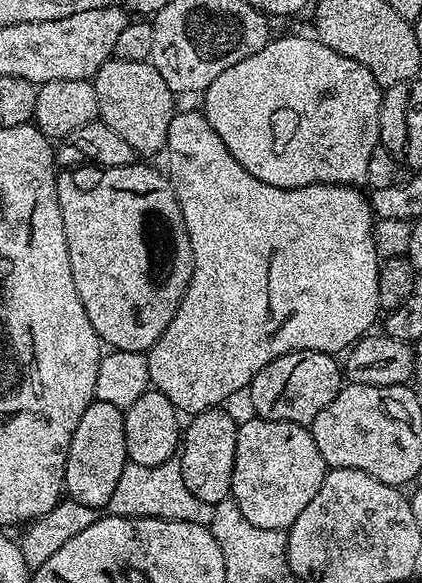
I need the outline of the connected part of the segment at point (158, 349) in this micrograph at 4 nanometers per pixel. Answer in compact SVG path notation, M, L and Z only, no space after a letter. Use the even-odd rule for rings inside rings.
M199 111L176 112L169 123L166 157L166 172L189 231L195 263L175 318L149 351L149 364L151 385L163 390L176 410L188 409L188 414L194 415L222 406L227 393L223 389L211 389L211 384L221 384L223 373L230 369L235 372L236 383L247 387L265 366L281 355L299 349L339 355L372 332L371 324L381 317L377 299L381 259L373 243L377 218L362 188L310 185L282 189L261 183L261 179L249 175L233 159L221 135L213 131L209 119ZM171 377L180 377L179 390L174 389L175 381Z

